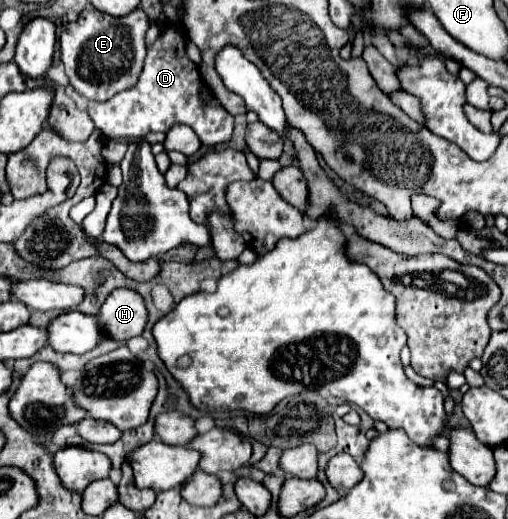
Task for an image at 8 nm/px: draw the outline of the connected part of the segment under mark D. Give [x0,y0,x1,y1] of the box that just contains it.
[88,28,234,146]

